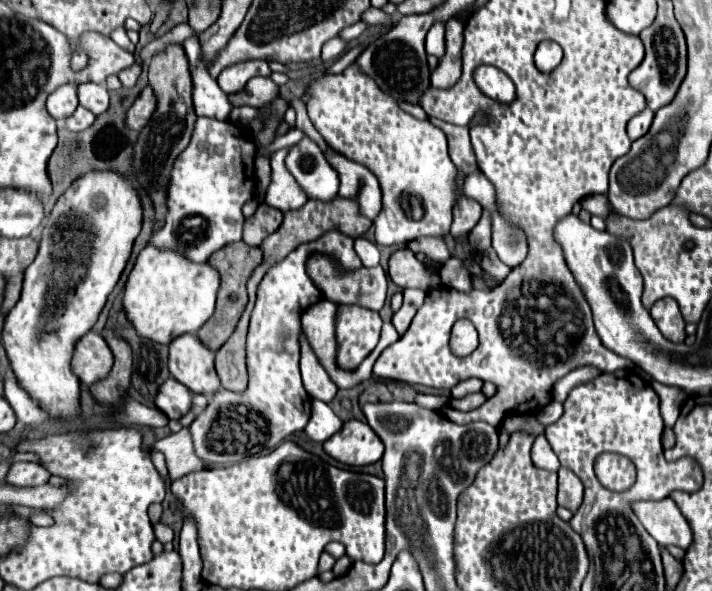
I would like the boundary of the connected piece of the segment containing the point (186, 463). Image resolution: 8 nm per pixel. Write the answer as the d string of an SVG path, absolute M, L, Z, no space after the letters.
M184 426L176 434L170 434L162 440L158 440L152 448L160 450L166 456L166 464L168 464L168 472L170 472L172 480L182 478L188 472L196 472L196 470L206 468L206 464L194 454L188 426Z

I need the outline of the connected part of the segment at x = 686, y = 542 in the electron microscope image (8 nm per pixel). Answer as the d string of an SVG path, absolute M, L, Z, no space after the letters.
M664 498L660 502L636 502L632 508L660 546L675 545L685 551L691 546L693 534L690 524L672 498Z

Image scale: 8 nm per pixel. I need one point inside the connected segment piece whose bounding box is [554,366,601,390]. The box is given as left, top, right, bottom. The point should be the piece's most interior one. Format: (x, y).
(584, 374)

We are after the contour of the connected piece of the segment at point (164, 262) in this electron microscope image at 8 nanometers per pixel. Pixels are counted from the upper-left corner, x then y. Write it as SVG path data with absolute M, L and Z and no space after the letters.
M148 244L140 252L126 282L124 308L140 336L170 344L170 340L180 334L198 332L198 328L214 314L218 286L220 274L208 262L198 264L176 250L152 248L152 244Z

